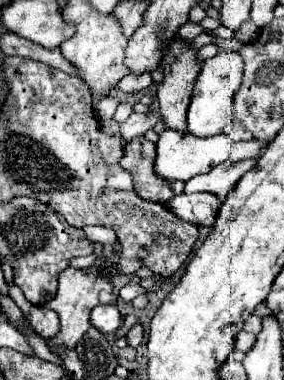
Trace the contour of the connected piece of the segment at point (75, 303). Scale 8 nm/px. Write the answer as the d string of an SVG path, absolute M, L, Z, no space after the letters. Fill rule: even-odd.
M107 266L103 270L99 270L99 274L91 274L89 270L77 270L77 268L65 268L59 274L59 290L57 296L41 306L55 310L59 314L61 320L61 330L55 336L57 346L67 346L67 348L75 348L75 344L83 338L83 334L91 328L89 322L89 314L97 304L115 304L117 296L113 294L113 282L111 282L113 274L107 270Z

